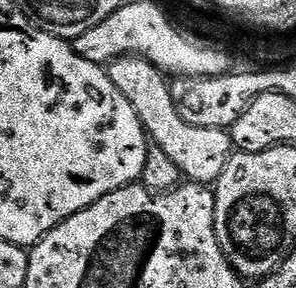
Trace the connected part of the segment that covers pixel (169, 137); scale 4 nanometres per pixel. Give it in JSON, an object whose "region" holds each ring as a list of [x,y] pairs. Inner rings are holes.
{"region":[[[124,55],[122,59],[114,59],[107,70],[115,89],[131,101],[131,109],[139,117],[146,136],[152,146],[163,149],[175,165],[179,165],[182,176],[190,183],[202,185],[216,184],[217,178],[227,169],[227,161],[235,154],[233,138],[226,129],[199,129],[187,125],[183,117],[175,109],[175,103],[169,93],[166,76],[151,61],[141,59],[138,55]]]}

